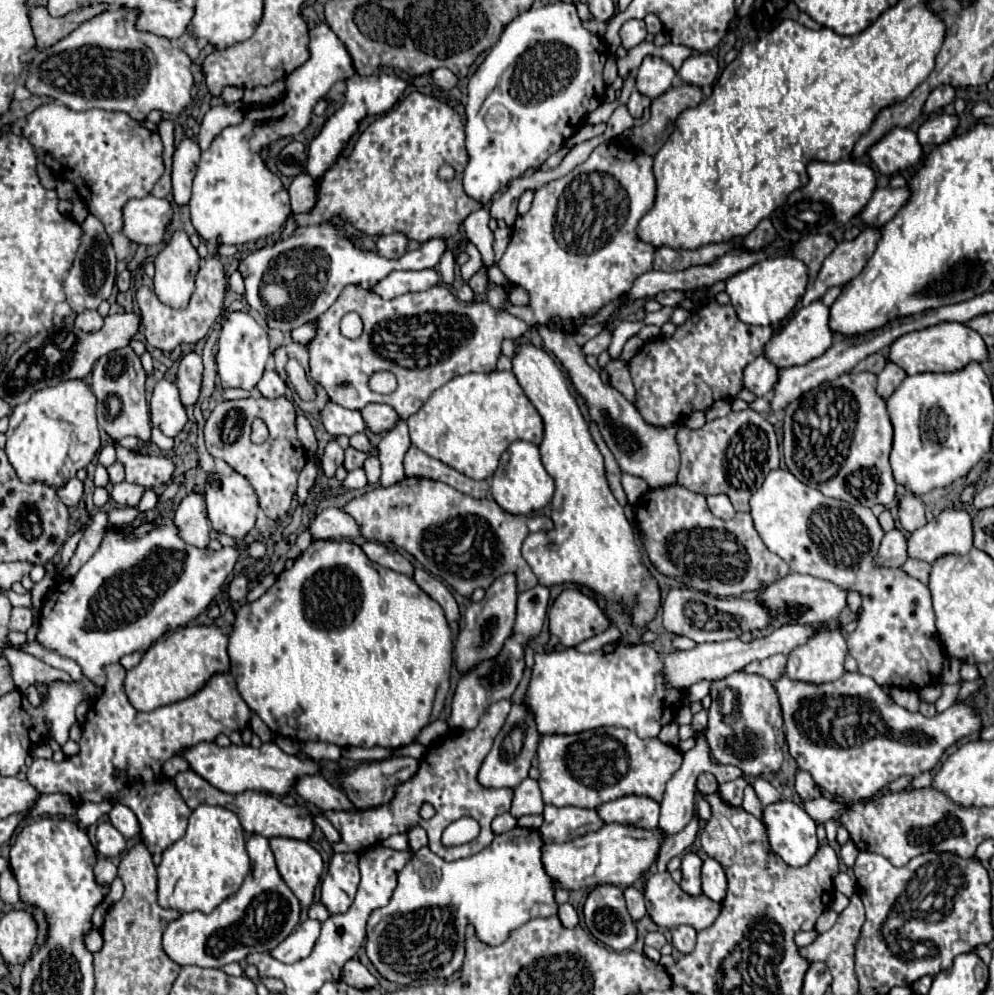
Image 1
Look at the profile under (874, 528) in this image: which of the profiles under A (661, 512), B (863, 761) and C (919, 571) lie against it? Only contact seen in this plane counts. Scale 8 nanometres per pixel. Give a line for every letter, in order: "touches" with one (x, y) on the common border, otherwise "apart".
A: touches (766, 545)
B: touches (870, 677)
C: touches (913, 577)

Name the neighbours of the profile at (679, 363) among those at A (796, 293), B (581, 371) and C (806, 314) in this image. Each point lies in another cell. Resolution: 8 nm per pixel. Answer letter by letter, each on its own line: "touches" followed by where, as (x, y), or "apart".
A: touches (748, 323)
B: touches (649, 422)
C: touches (767, 341)

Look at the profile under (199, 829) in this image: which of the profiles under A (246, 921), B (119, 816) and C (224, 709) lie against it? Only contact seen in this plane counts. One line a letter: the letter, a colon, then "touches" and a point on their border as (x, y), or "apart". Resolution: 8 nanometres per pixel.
A: touches (233, 892)
B: apart
C: touches (181, 836)

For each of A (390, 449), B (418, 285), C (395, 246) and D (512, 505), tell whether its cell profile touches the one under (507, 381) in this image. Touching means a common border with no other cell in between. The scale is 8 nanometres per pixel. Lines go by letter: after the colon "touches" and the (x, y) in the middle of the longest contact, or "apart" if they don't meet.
A: touches (408, 432)
B: apart
C: apart
D: touches (507, 448)

